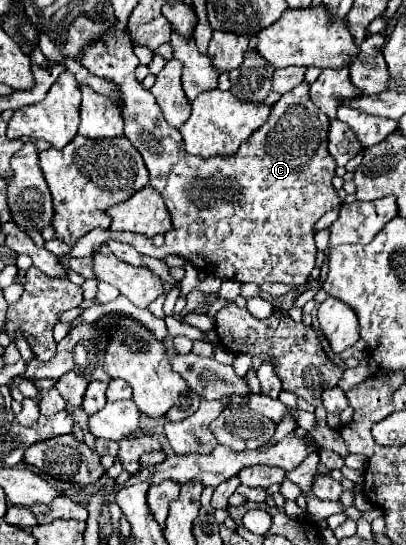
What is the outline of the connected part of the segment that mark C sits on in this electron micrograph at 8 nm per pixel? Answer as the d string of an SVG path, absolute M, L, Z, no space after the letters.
M122 30L108 34L106 40L88 46L80 62L98 78L108 78L108 82L120 86L124 136L142 154L150 172L150 186L162 194L174 230L164 234L160 248L140 234L94 230L74 244L68 256L60 258L62 264L72 256L92 256L92 246L112 238L134 246L140 254L160 260L170 254L182 256L206 274L236 282L282 282L300 286L308 280L316 260L314 224L326 210L342 206L332 186L336 162L328 154L330 120L310 100L308 82L282 94L268 122L240 146L236 156L202 160L184 150L178 128L162 118L152 92L136 80L134 70L138 58L132 52L128 34Z

